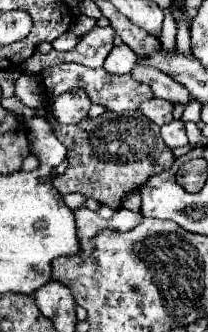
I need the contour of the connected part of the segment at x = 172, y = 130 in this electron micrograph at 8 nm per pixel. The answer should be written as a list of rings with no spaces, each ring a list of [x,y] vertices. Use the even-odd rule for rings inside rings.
[[[172,120],[172,122],[164,124],[162,126],[162,140],[168,148],[186,146],[188,138],[186,138],[186,130],[184,130],[184,122],[182,120]]]

